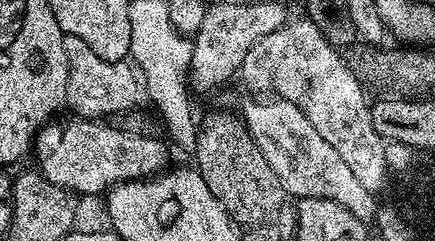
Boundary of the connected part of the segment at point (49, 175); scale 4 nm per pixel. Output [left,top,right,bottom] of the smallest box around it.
[34,118,169,195]

